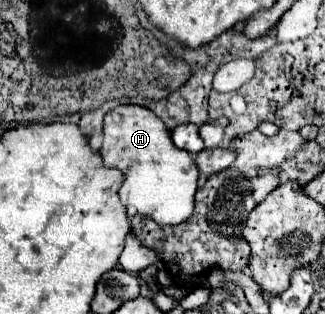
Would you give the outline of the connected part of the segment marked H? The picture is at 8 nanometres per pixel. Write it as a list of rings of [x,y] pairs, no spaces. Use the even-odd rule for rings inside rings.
[[[116,106],[104,118],[104,140],[100,148],[108,168],[124,174],[118,196],[130,214],[152,218],[160,226],[178,226],[194,210],[194,194],[198,190],[198,168],[190,152],[172,144],[170,132],[160,118],[144,106]]]

